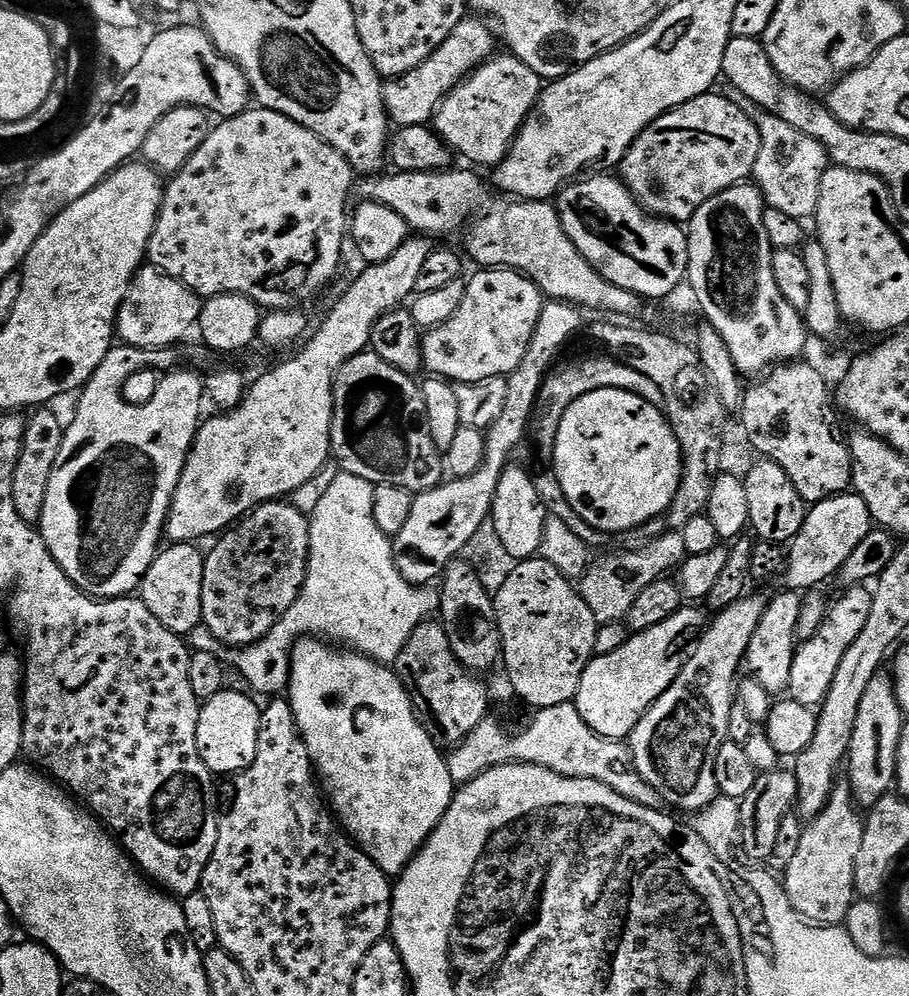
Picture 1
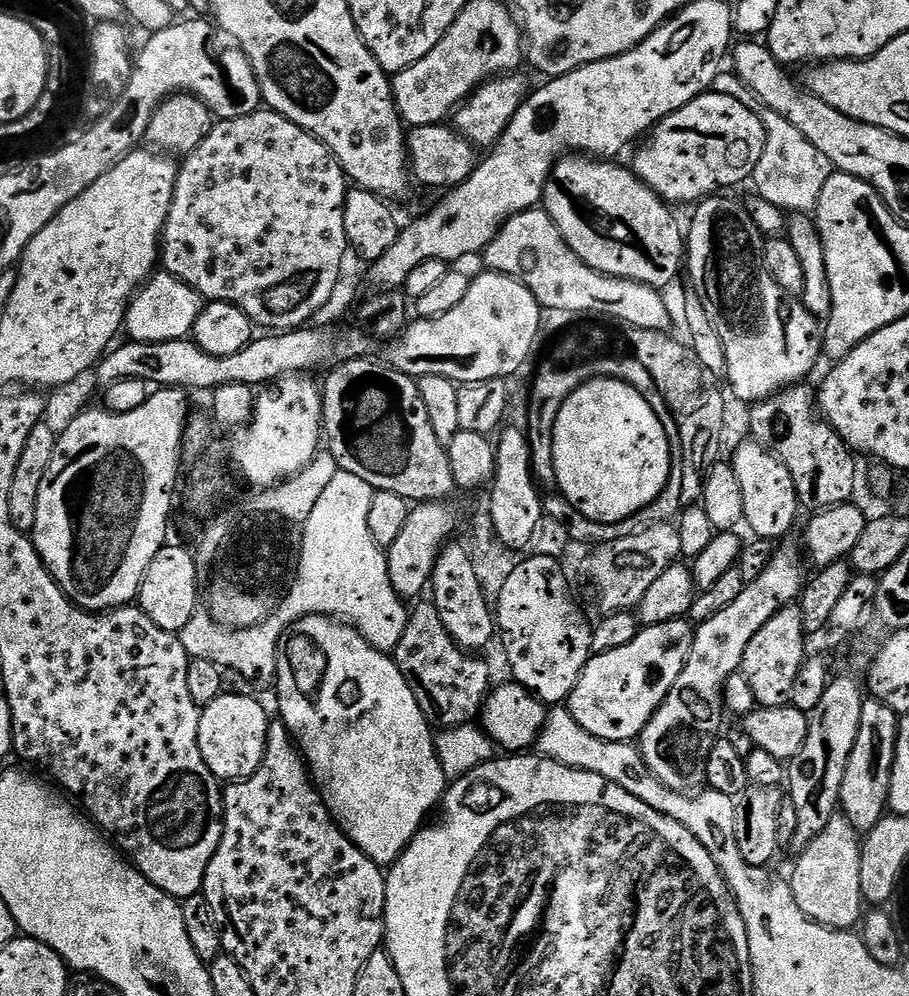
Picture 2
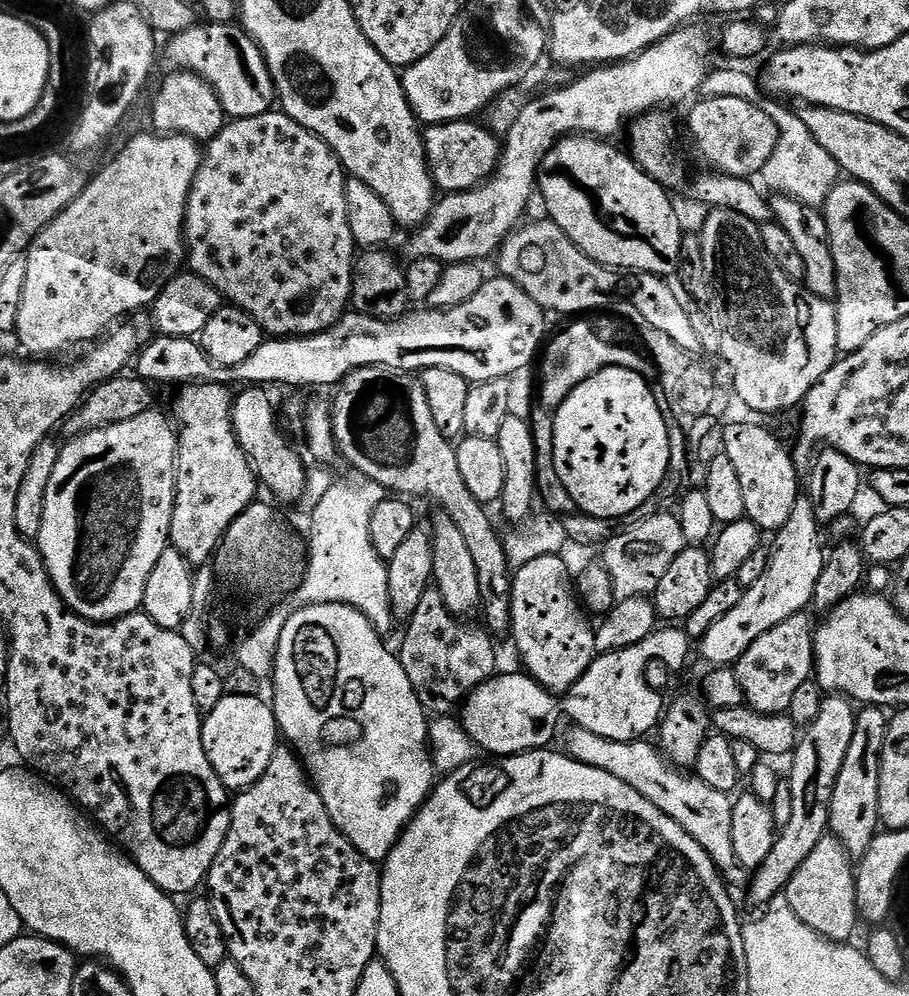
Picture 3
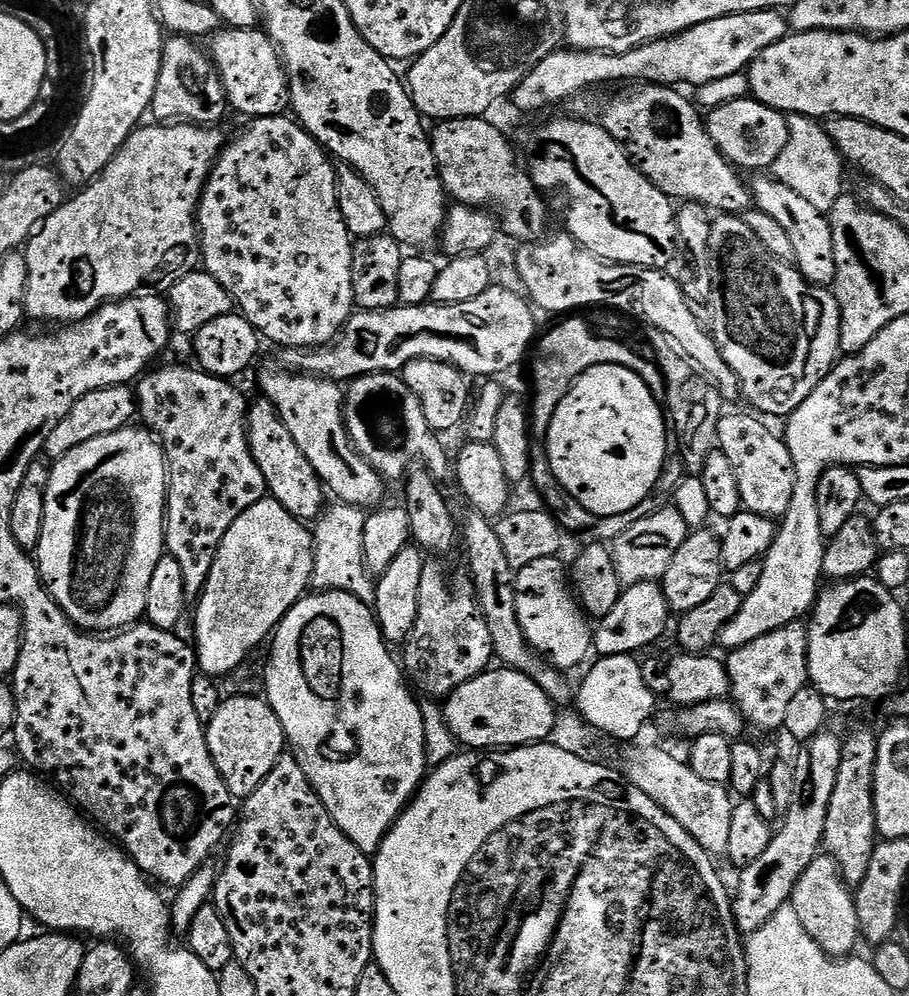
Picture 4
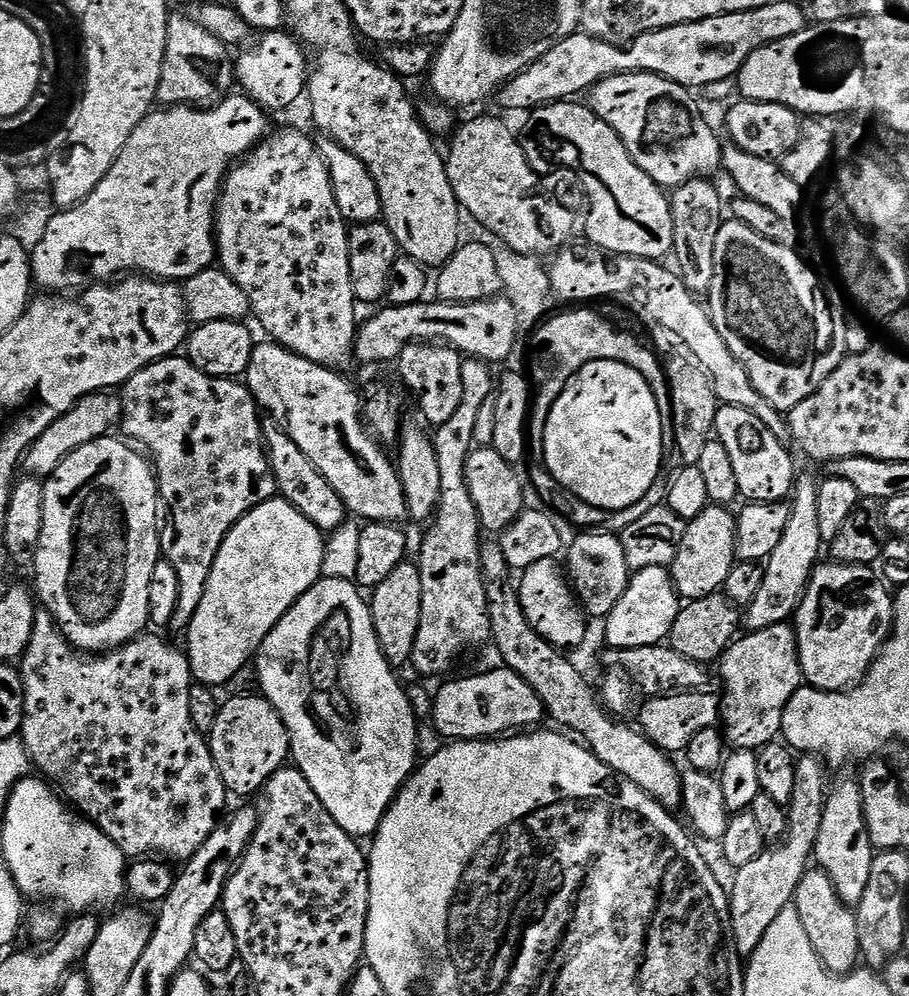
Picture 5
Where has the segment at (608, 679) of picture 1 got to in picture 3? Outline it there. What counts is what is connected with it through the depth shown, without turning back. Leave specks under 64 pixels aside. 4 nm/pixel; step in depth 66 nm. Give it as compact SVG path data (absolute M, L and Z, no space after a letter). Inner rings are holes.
M662 626L655 629L644 640L626 649L613 650L606 654L597 655L587 668L586 674L575 683L568 693L565 693L562 710L565 717L572 720L577 727L590 730L602 738L611 741L632 741L647 737L648 732L659 725L664 712L664 701L650 686L646 672L650 662L658 662L670 670L680 669L686 662L690 652L691 639L684 629L678 626Z

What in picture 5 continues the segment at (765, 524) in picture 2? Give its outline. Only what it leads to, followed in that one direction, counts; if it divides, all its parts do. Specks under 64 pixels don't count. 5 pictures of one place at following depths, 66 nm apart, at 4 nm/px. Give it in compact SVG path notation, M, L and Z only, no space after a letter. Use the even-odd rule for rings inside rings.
M720 404L716 410L715 439L726 446L734 465L740 496L754 504L778 504L787 501L796 480L796 468L785 444L774 438L772 431L750 410L742 406Z

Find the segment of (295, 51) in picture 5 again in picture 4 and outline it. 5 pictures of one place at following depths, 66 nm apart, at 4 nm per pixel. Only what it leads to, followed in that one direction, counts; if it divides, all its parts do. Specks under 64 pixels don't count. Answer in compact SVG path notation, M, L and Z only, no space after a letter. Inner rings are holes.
M259 27L229 28L215 33L211 37L210 55L224 83L224 92L228 103L237 108L244 118L261 116L279 116L289 103L288 76L284 72L284 62L280 59L275 44L267 32Z

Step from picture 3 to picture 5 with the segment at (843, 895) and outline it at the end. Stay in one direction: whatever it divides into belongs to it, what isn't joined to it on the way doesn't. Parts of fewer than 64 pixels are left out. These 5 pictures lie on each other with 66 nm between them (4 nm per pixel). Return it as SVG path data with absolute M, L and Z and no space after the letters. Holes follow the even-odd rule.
M810 870L805 874L802 882L798 882L794 907L798 910L798 918L802 918L806 938L810 938L810 946L814 946L814 954L818 954L824 967L833 976L855 973L862 960L856 914L838 898L838 890L834 890L834 882L825 872Z

